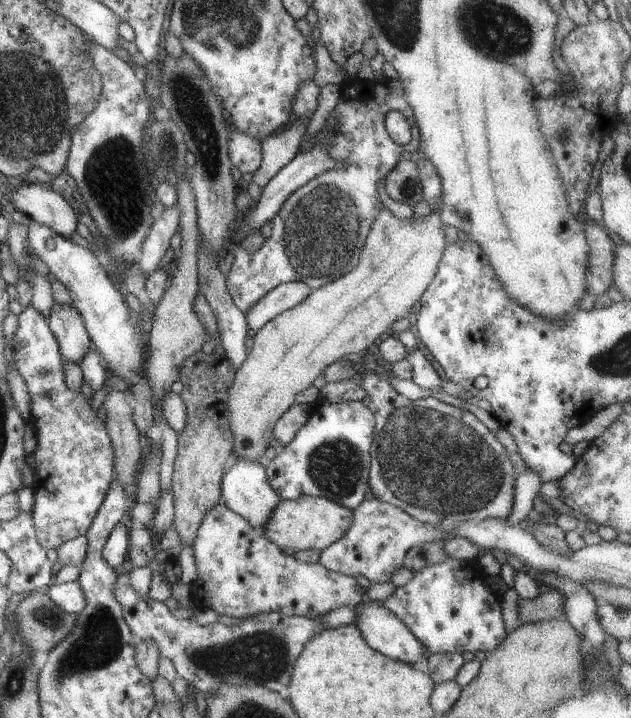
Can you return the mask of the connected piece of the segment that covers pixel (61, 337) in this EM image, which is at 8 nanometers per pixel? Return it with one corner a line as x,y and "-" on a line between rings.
53,302
47,319
50,332
57,340
63,361
78,364
85,356
85,352
92,347
79,312
70,304
61,306

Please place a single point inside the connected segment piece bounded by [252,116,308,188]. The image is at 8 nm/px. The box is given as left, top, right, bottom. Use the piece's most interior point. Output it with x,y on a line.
277,150

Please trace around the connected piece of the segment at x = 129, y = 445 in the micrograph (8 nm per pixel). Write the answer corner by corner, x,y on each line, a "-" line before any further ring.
109,390
102,402
105,409
105,430
111,440
114,456
114,477
131,490
135,482
135,466
141,458
139,431
132,421
132,409
122,392

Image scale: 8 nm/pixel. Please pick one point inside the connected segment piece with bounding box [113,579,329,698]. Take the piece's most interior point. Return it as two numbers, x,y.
261,650

